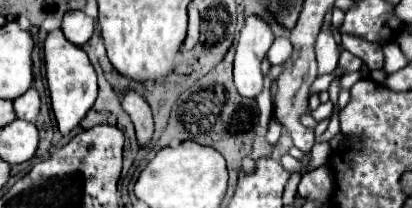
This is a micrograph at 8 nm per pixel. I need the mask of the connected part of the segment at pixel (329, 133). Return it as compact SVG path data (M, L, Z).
M334 109L330 116L330 123L327 130L316 139L316 142L330 141L336 134L340 132L339 111Z

